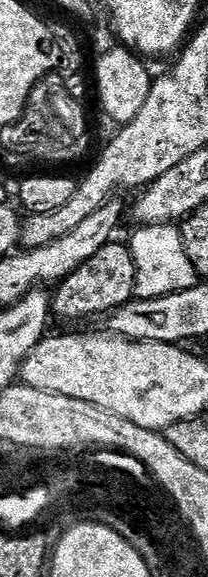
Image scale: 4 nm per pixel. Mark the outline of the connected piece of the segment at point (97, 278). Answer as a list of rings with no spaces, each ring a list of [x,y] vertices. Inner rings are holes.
[[[112,243],[101,247],[101,251],[97,251],[97,255],[93,255],[93,259],[83,263],[66,280],[58,282],[55,291],[56,293],[53,293],[53,313],[56,318],[59,316],[63,321],[79,321],[82,317],[95,317],[98,313],[110,315],[135,297],[134,255],[128,249],[128,246],[123,243],[122,245]]]

